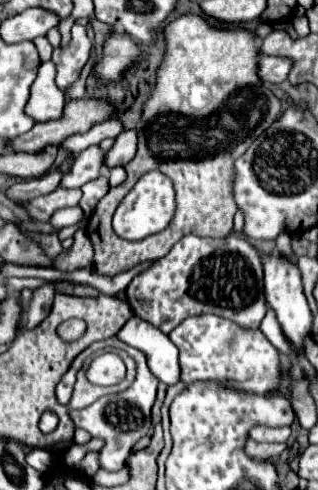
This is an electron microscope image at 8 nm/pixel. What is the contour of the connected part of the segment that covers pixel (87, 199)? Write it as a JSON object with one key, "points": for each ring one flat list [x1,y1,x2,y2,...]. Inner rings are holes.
{"points":[[101,174,99,178,87,182,87,184,81,188,83,196,81,196,79,206,81,206,81,210,85,212,85,216,89,216,89,214,95,210,97,202,109,192,109,188,111,188,111,186,109,186,109,178,107,178,107,174]]}

